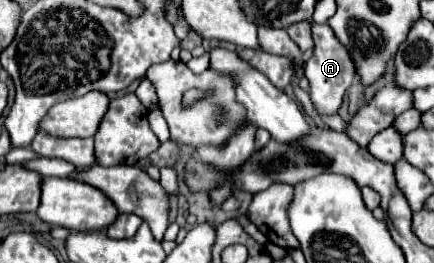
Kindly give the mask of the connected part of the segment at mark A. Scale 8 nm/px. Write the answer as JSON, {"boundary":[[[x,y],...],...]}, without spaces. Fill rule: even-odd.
{"boundary":[[[313,24],[313,40],[315,40],[315,50],[305,66],[305,76],[311,84],[311,100],[321,116],[337,114],[343,94],[351,86],[357,70],[355,70],[349,50],[337,40],[337,36],[329,24]]]}

